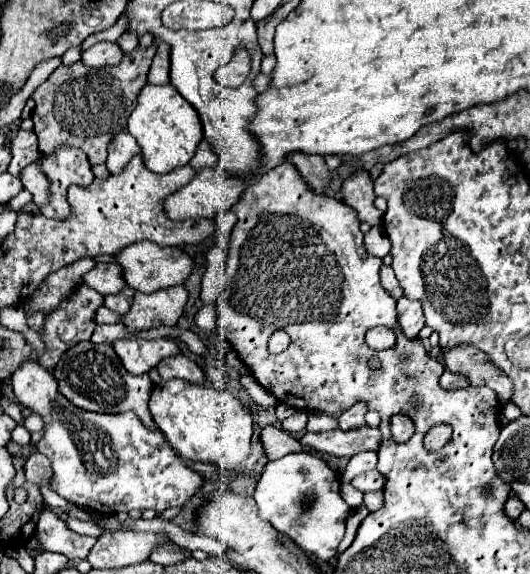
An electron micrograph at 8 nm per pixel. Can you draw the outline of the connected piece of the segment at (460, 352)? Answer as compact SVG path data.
M459 343L445 353L445 367L453 373L467 375L471 387L491 387L499 395L499 401L509 403L513 395L511 379L491 363L487 353L479 351L471 343Z

